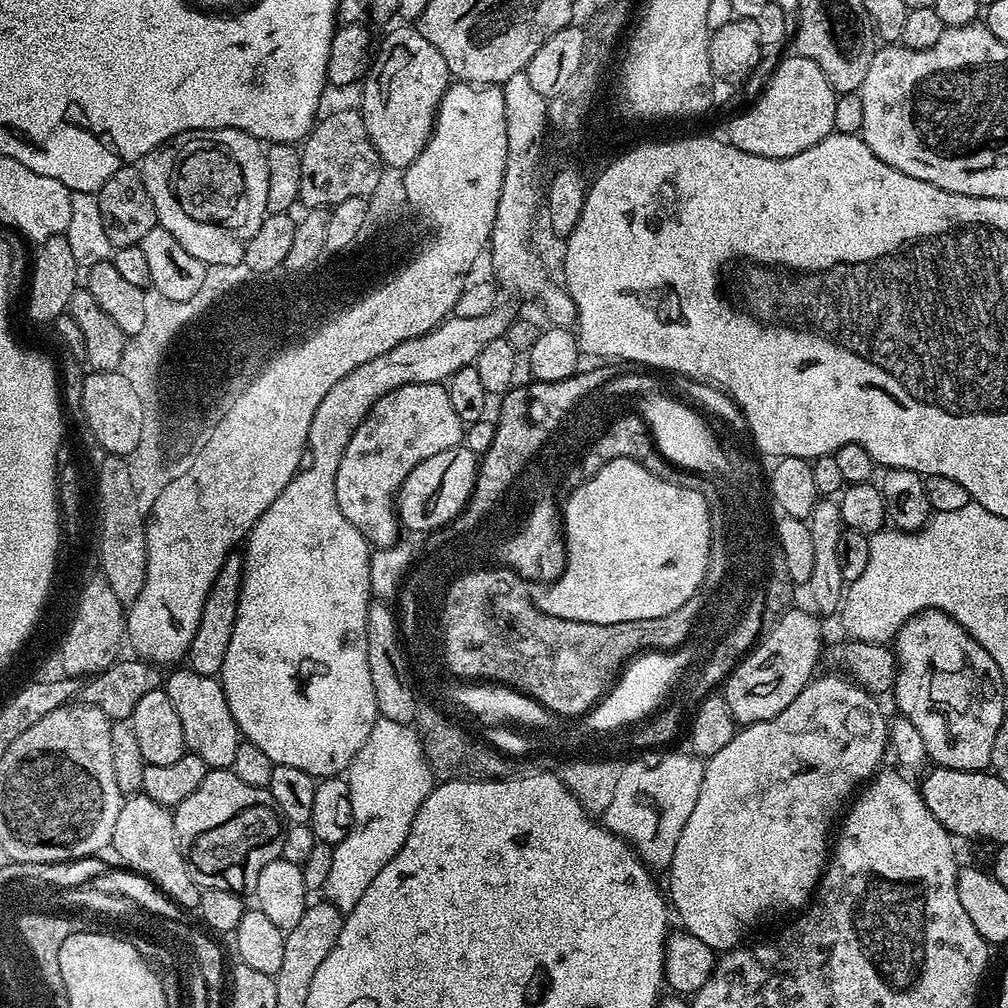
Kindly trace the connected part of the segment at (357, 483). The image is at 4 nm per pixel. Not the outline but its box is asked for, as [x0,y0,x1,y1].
[336,383,466,549]

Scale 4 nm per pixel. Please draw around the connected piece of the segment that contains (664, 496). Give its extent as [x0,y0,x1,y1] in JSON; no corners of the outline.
[548,458,709,624]

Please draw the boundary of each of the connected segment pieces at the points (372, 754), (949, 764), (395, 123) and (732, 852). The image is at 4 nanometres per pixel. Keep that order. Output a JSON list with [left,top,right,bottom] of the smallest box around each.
[[322,719,433,914],[890,608,1006,772],[362,27,450,170],[666,675,888,954]]

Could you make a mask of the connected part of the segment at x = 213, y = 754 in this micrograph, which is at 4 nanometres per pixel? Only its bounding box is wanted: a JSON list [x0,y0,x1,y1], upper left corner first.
[162,666,242,769]

